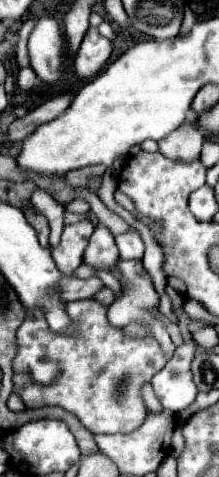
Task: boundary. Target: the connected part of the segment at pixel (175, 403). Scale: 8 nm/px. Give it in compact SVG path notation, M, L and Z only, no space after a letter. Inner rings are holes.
M184 316L178 319L178 328L184 338L184 344L180 344L174 352L174 356L166 362L166 366L152 378L152 388L162 402L162 406L174 414L180 414L186 410L198 394L198 386L192 380L190 372L190 360L196 354L196 346L190 338L188 320Z

